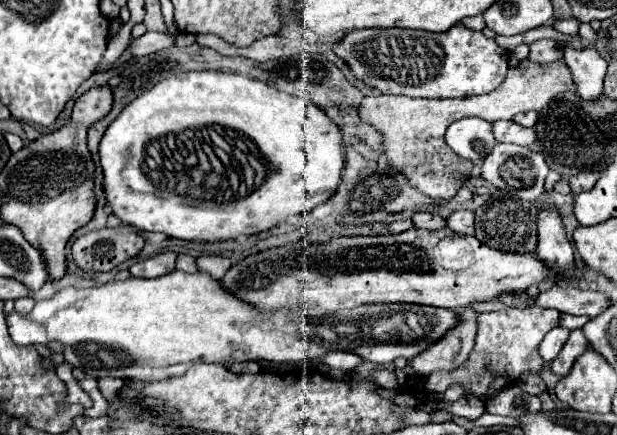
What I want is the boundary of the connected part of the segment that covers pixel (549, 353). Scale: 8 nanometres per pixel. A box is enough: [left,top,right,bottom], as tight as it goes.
[537,327,569,363]

